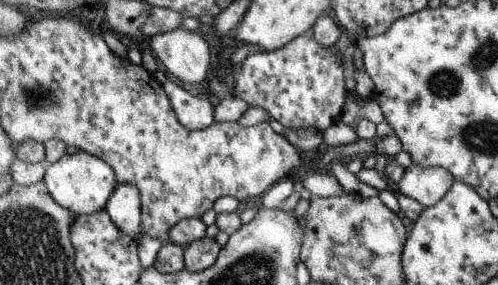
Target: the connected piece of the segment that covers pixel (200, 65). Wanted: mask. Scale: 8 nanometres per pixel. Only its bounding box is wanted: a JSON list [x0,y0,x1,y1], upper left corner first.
[150,27,212,84]

